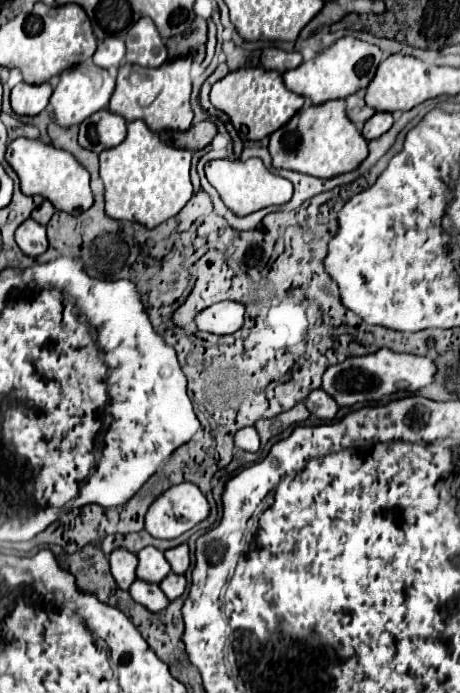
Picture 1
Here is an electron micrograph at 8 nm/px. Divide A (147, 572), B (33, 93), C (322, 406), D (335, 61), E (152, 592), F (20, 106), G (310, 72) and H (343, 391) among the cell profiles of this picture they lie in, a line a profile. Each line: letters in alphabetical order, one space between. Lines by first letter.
A
B F
C
D G
E
H

